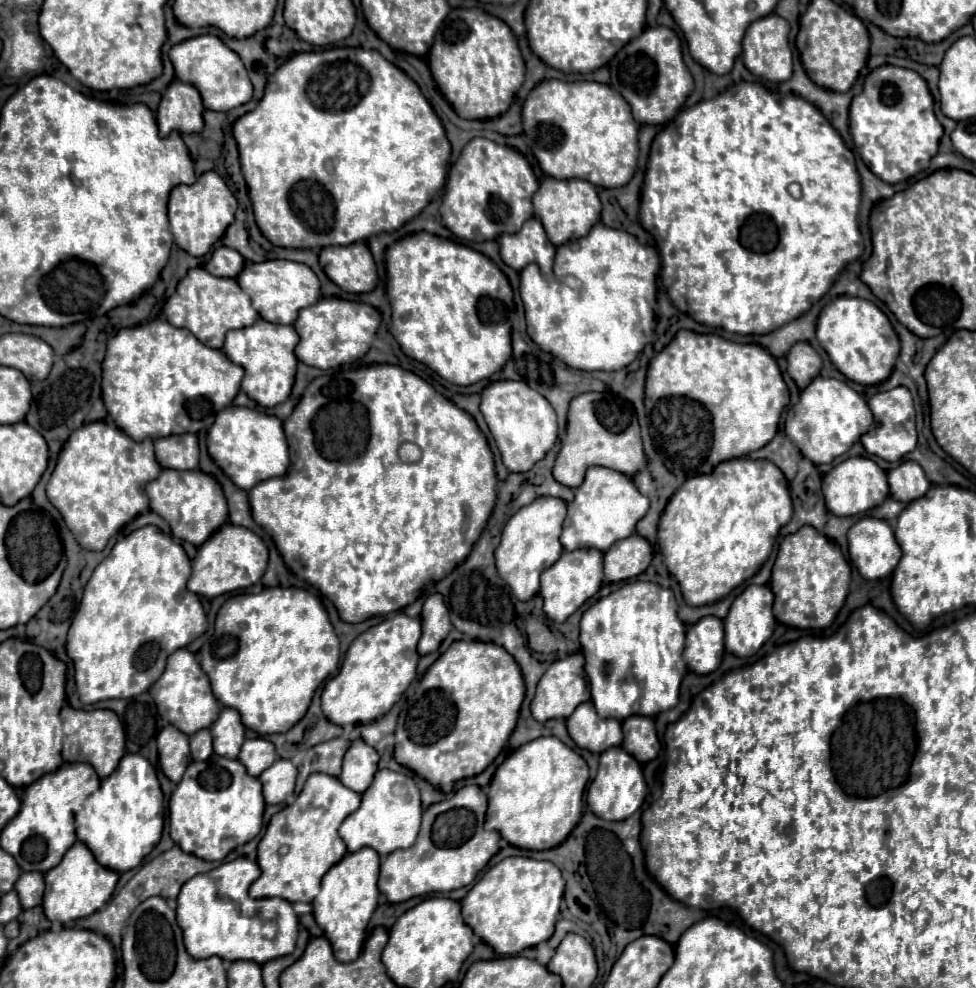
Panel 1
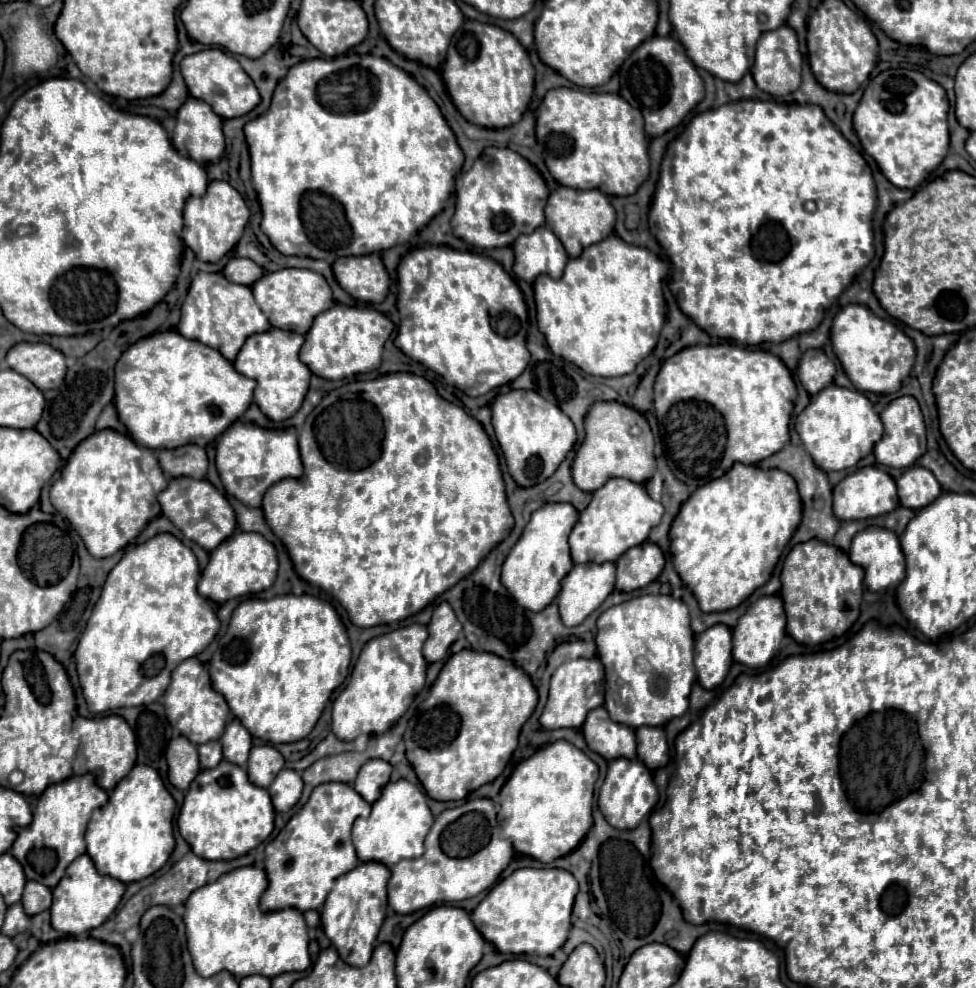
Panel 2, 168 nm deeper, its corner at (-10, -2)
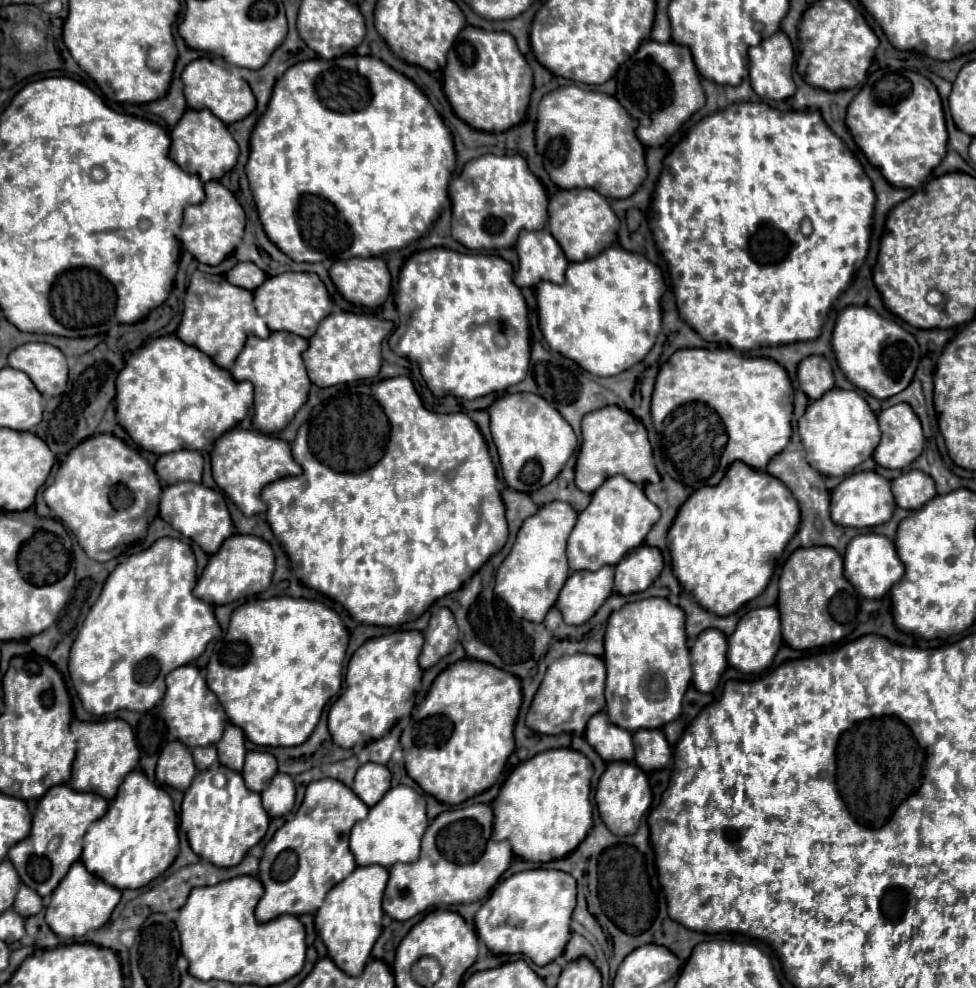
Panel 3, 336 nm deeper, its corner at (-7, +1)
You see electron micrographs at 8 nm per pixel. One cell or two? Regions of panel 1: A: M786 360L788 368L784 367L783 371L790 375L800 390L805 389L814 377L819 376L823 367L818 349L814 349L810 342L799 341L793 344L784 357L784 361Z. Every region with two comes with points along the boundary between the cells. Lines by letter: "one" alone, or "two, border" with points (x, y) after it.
A: one

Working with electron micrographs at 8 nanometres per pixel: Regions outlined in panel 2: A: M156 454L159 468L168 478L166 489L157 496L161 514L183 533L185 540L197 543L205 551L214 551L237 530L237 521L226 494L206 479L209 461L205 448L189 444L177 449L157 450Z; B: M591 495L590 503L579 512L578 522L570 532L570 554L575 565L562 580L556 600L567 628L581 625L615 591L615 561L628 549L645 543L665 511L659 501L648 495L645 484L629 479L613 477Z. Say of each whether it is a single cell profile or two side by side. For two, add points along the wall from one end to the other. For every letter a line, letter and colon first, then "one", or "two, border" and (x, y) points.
A: two, border (205, 478), (194, 479), (190, 476), (176, 476), (168, 479)
B: two, border (614, 562), (594, 563), (575, 564)

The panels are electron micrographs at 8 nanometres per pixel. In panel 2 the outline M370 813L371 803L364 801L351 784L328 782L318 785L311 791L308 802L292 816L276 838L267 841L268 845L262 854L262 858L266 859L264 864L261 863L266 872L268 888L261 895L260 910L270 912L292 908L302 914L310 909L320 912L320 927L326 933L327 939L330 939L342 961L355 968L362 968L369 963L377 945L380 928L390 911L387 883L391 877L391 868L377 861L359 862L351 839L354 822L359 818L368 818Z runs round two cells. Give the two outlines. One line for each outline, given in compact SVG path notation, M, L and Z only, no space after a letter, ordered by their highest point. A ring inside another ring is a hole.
M328 782L311 791L308 802L288 821L276 838L267 841L261 863L266 872L268 888L259 902L262 912L292 908L302 914L310 909L321 912L326 896L338 877L359 865L351 839L354 822L368 818L371 803L353 789L351 784Z
M359 862L355 869L338 877L326 896L320 912L320 927L338 956L351 967L362 968L372 957L380 928L390 911L387 903L387 883L390 877L391 868L382 863Z

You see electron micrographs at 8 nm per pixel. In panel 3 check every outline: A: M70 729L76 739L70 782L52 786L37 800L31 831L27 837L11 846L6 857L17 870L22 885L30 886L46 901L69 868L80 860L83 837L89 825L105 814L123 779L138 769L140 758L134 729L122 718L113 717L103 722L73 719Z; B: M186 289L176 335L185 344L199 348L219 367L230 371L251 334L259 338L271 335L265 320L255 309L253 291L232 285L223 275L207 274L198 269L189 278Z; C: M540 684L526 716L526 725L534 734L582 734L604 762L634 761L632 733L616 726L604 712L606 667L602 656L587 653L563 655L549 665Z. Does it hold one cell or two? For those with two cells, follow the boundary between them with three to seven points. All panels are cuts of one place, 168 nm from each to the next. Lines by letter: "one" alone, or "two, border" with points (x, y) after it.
A: two, border (67, 783), (79, 791), (97, 793), (108, 801)
B: one
C: two, border (603, 711), (596, 712), (586, 722), (584, 734)

